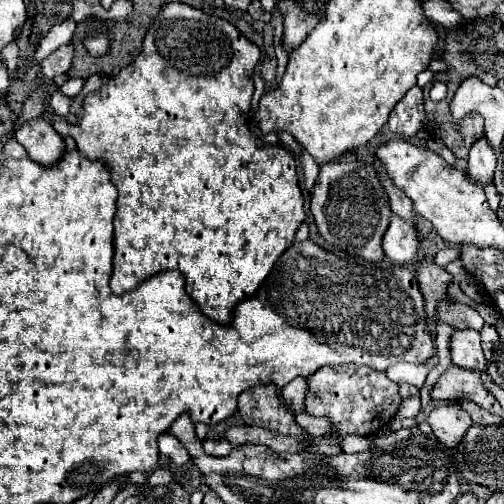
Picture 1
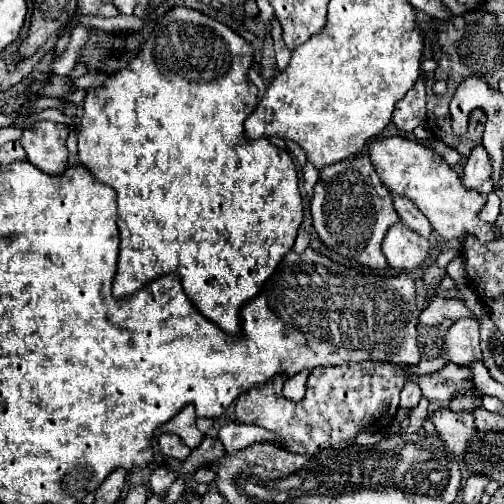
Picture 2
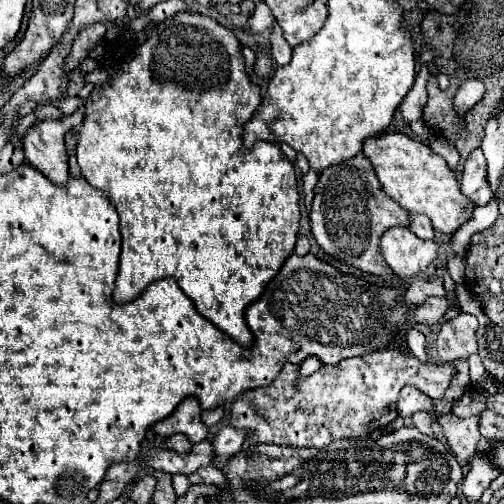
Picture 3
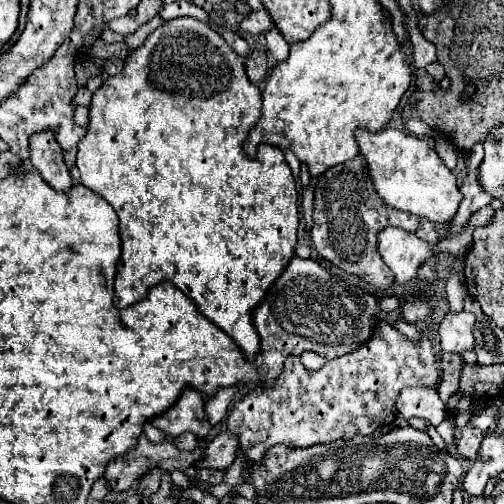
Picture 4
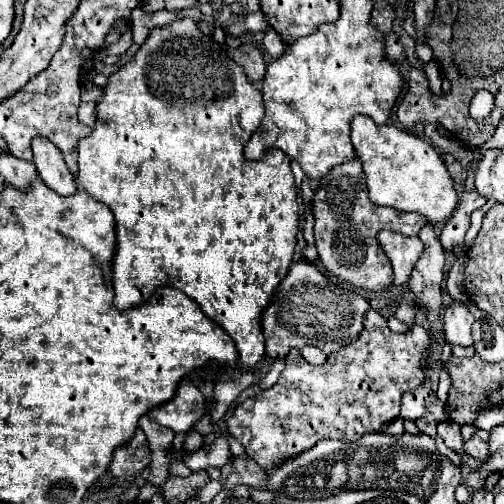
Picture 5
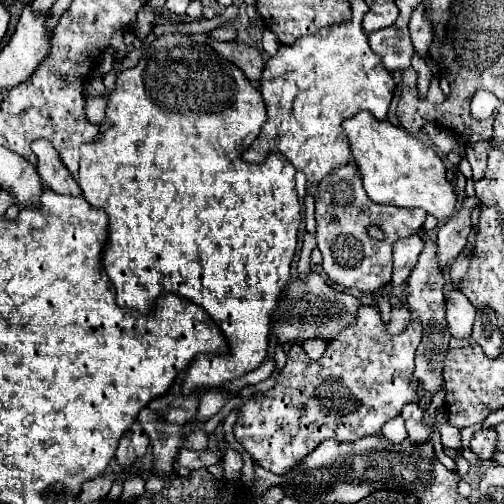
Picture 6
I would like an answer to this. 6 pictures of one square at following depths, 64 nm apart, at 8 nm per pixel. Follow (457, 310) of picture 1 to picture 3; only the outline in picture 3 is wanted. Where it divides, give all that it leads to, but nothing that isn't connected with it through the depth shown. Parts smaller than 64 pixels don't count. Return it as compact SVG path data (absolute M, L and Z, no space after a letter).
M446 296L446 298L428 298L422 306L414 308L414 320L418 324L436 324L442 320L442 316L450 310L450 308L460 308L454 296Z

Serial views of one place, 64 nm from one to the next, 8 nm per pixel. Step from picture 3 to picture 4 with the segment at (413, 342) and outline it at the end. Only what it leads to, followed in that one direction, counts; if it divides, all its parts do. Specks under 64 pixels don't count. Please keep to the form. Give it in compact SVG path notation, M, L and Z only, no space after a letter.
M399 320L394 325L394 328L396 328L399 332L402 332L404 335L414 340L415 342L419 339L420 333L413 324L409 324L403 320Z

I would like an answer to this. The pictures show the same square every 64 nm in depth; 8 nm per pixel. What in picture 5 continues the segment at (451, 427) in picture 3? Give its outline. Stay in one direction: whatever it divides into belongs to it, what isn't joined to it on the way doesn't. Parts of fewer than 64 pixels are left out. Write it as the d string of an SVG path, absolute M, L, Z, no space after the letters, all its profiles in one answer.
M476 430L470 440L464 442L464 452L476 460L486 460L488 456L488 434L484 430Z

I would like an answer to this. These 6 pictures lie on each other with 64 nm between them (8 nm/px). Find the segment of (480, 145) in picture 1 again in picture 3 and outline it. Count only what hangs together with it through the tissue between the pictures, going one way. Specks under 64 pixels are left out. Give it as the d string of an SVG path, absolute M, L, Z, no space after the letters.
M482 148L472 150L468 160L464 162L462 192L470 200L474 200L474 204L488 204L488 200L494 196L486 180L486 158L482 154Z

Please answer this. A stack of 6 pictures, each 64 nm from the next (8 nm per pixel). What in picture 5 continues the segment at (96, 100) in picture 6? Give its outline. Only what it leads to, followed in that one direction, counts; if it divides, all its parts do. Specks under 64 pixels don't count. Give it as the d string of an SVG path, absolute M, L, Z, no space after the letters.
M82 102L80 106L78 106L78 120L80 122L84 122L84 124L94 124L94 116L96 116L96 112L94 112L94 102Z

